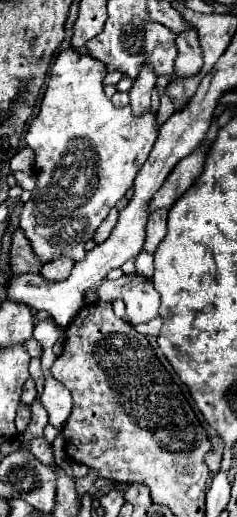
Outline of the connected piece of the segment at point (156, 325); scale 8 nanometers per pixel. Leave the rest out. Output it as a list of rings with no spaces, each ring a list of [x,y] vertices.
[[[157,316],[155,320],[149,320],[149,322],[138,324],[134,326],[134,328],[137,332],[145,334],[145,336],[157,336],[159,330],[161,330],[161,324],[163,324],[163,320]]]

